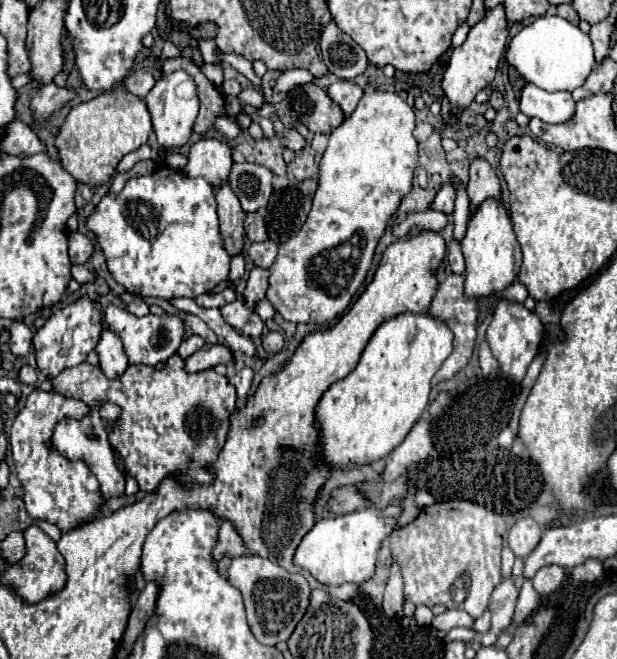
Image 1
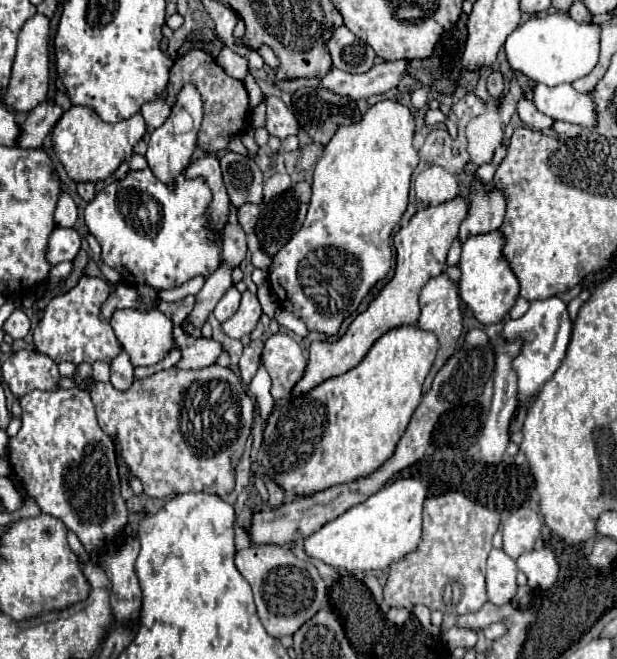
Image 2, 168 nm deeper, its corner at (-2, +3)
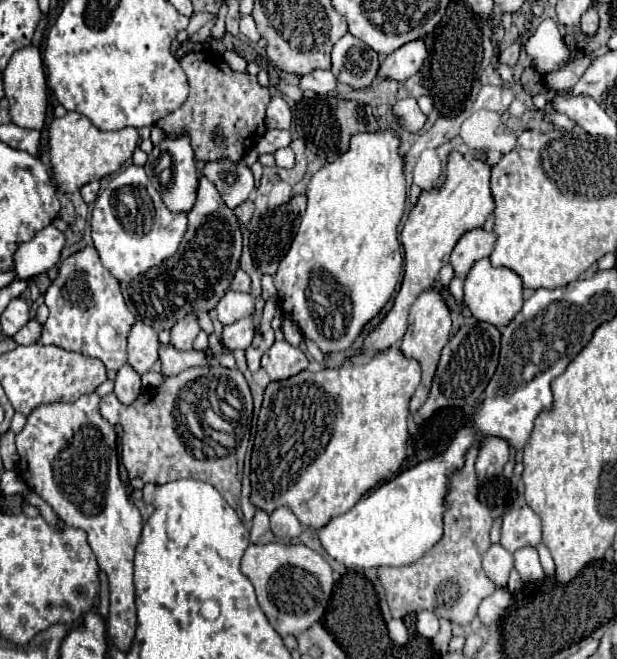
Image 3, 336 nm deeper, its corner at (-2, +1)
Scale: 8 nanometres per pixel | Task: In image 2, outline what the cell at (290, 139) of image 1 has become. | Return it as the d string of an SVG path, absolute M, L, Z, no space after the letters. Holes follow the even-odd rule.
M269 95L265 103L267 103L267 125L265 125L265 129L269 131L269 135L285 139L289 135L299 133L299 125L297 125L295 115L287 109L287 105L279 97Z

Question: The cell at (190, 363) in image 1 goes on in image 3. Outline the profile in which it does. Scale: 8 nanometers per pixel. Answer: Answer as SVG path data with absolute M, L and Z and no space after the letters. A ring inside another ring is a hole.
M173 345L159 347L159 361L161 361L163 377L173 377L189 367L197 367L197 365L203 367L209 363L203 351L177 351Z

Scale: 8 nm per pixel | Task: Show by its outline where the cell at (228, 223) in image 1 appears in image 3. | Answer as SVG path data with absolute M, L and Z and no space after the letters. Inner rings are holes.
M187 315L171 329L171 345L179 351L191 351L193 341L199 331L201 331L201 327L199 327L197 319L193 319L193 315Z

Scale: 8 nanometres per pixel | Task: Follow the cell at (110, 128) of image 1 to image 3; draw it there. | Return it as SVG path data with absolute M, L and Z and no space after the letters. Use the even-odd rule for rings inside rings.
M67 113L65 117L57 117L49 125L49 155L51 155L51 167L53 167L53 177L57 181L57 189L61 193L75 193L83 185L87 185L93 179L101 179L105 175L111 175L121 169L121 165L131 159L135 147L139 141L139 133L133 127L125 127L121 131L99 131L85 119L81 113Z

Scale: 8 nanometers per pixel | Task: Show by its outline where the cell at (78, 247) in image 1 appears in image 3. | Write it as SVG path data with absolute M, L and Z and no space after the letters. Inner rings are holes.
M53 225L43 227L31 241L19 243L13 253L17 279L27 279L45 273L47 269L57 265L63 245L65 235Z

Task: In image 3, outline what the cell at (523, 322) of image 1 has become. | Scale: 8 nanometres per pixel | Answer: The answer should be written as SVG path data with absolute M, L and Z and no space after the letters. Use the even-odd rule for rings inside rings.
M487 437L483 447L479 449L479 455L477 455L477 461L475 461L477 479L487 481L491 477L501 475L507 461L509 461L507 441L497 439L497 437Z

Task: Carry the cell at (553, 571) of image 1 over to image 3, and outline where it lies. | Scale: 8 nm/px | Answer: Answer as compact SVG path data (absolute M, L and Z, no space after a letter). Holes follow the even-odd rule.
M535 547L517 549L513 553L513 559L515 559L515 569L519 571L519 575L525 583L537 583L537 581L545 579L545 573L539 563L539 555L537 555Z

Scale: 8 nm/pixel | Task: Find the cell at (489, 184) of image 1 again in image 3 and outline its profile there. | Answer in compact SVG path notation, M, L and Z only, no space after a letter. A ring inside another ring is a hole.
M473 229L465 233L453 253L451 253L451 267L455 271L455 277L465 279L471 271L471 267L483 259L489 257L493 249L493 231L483 231L483 229Z

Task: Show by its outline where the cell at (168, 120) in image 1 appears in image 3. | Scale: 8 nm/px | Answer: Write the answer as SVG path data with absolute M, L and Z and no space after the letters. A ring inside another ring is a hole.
M187 137L165 139L159 147L153 147L153 151L149 153L149 159L145 163L145 171L169 211L189 213L193 209L195 199L197 199L199 175L197 175L197 167L195 167L195 155L193 155L193 149L191 149Z

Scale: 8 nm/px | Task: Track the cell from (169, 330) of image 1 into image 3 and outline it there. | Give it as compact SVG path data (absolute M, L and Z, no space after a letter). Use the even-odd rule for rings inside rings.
M135 323L129 333L129 345L127 345L129 361L127 363L139 375L143 375L157 363L157 349L159 349L157 331L153 331L153 327L145 323Z

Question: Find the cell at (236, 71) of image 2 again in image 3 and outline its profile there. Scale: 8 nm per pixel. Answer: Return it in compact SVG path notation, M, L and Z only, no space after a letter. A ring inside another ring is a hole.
M243 15L241 17L241 33L247 37L247 39L251 39L251 41L259 41L259 31L257 31L257 27L255 27L255 21L253 21L253 17L251 15Z

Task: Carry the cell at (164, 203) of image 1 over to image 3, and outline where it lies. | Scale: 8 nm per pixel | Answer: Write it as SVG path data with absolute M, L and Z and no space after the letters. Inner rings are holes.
M131 165L113 177L97 197L91 217L91 235L103 265L121 285L127 285L177 251L181 235L185 235L185 223L187 215L173 215L165 203L161 203L161 195L157 195L157 189L149 183L145 169Z

